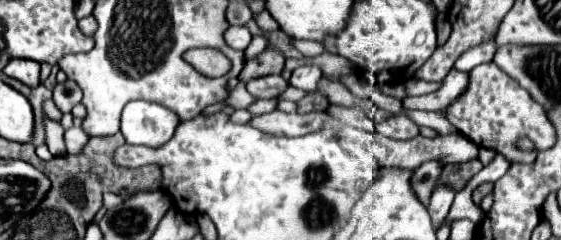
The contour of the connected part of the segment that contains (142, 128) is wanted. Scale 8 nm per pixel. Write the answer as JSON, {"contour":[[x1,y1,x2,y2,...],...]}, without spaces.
{"contour":[[134,100,124,106,120,132,124,134,126,144,160,148,174,136,178,122,180,118,168,108,146,100]]}

